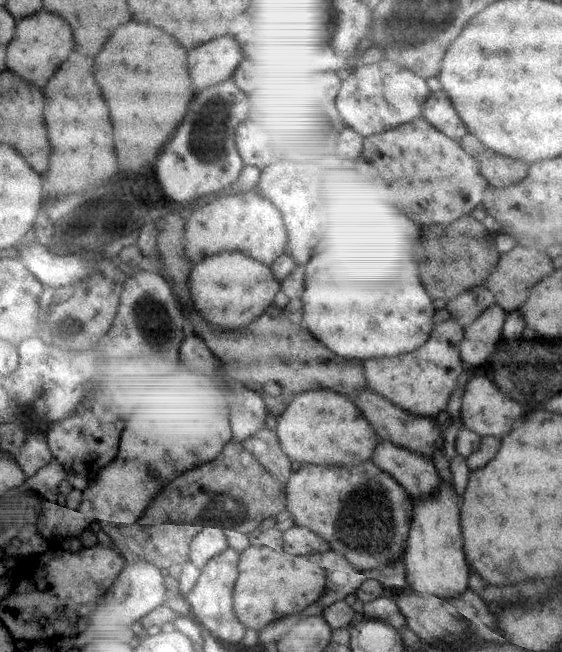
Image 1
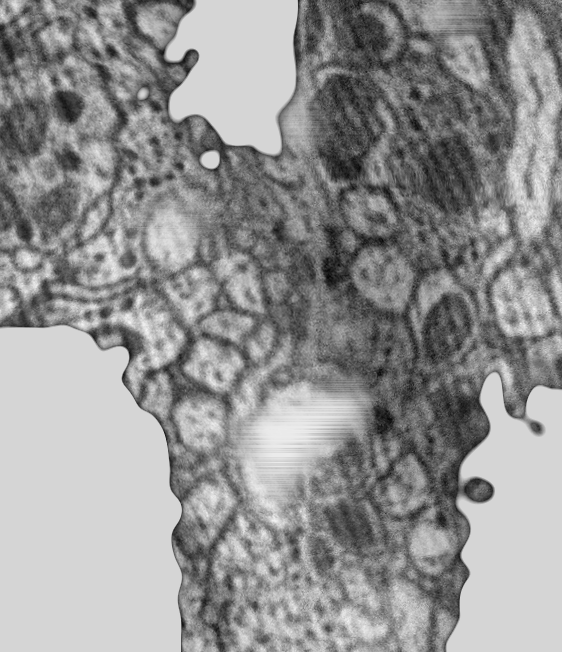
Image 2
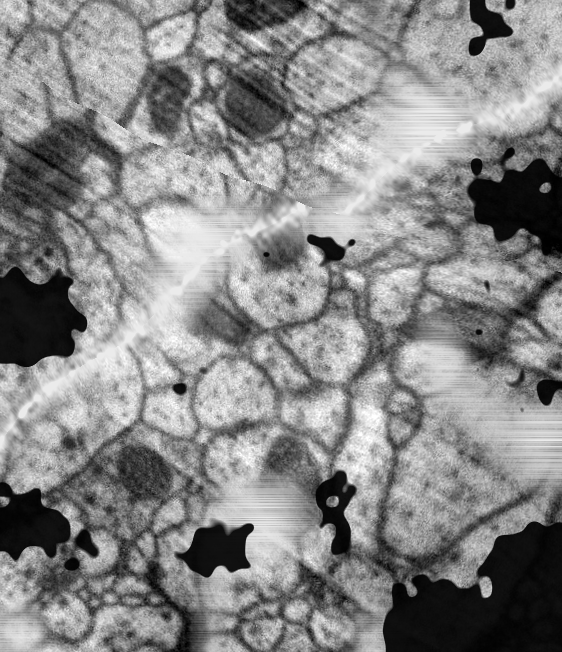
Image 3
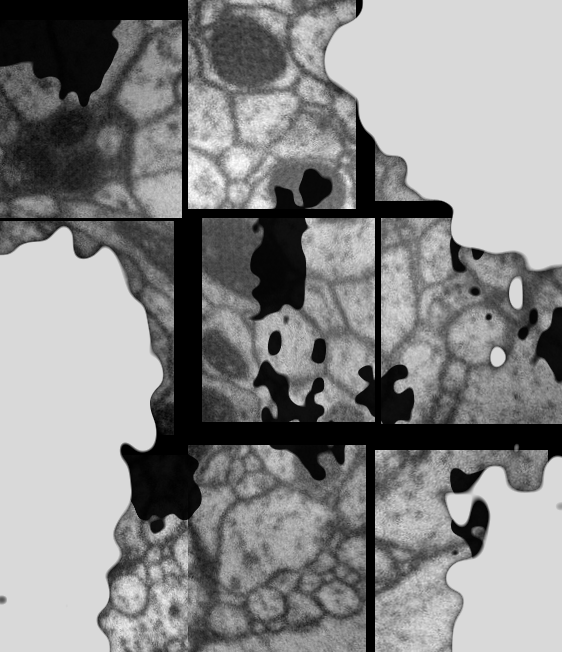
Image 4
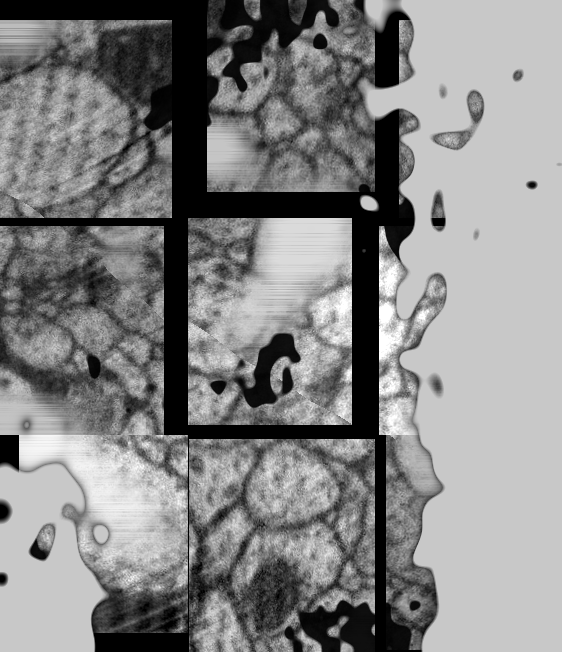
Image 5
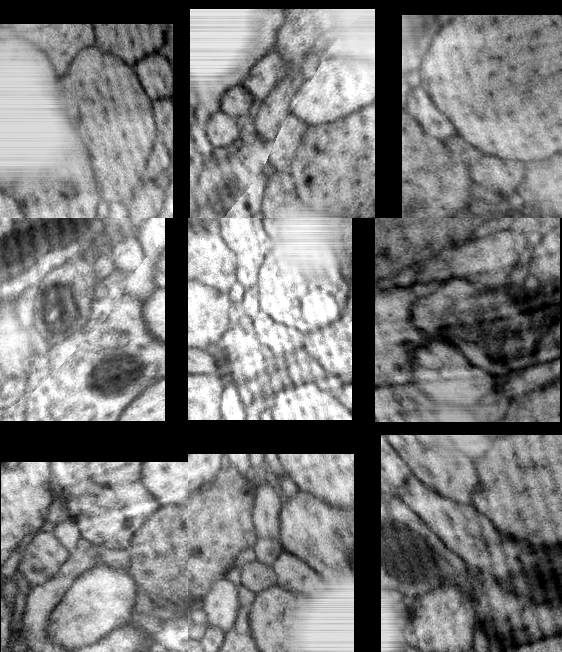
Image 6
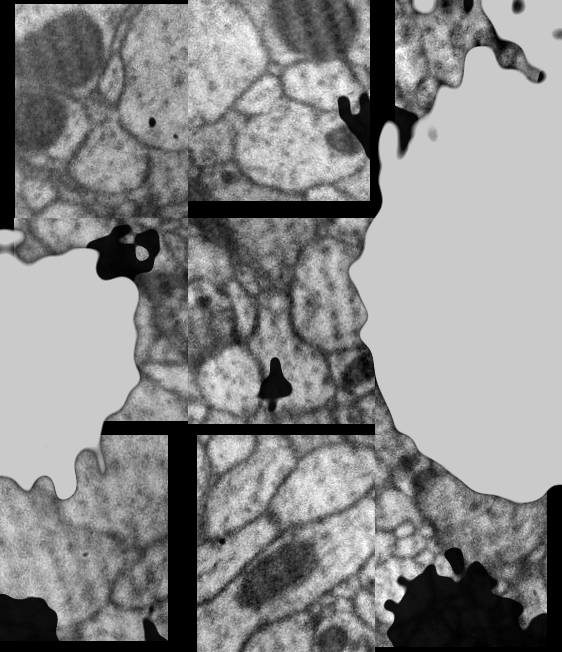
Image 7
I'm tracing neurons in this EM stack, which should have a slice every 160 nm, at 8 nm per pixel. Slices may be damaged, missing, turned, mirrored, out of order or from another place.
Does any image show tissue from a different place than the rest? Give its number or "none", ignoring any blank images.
2

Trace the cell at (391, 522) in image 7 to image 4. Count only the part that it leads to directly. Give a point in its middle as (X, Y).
(225, 351)

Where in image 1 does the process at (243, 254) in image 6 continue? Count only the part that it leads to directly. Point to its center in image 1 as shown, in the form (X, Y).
(294, 188)

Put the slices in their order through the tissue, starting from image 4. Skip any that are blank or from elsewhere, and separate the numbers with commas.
4, 3, 1, 5, 6, 7

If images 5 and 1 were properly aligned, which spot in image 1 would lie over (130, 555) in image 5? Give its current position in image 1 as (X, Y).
(532, 534)

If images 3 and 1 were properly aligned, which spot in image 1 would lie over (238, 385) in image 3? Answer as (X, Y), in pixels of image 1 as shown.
(325, 414)

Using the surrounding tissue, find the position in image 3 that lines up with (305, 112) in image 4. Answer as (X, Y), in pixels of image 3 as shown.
(301, 150)

